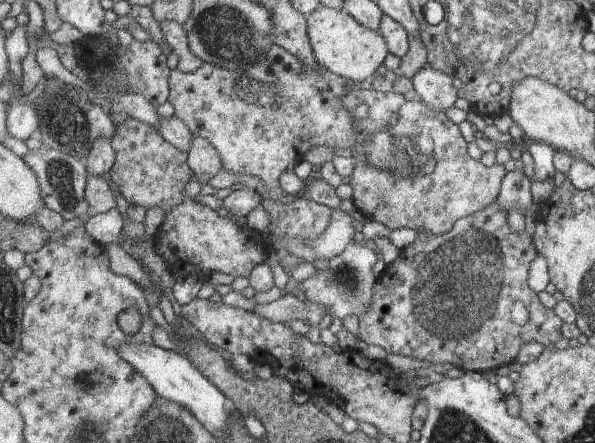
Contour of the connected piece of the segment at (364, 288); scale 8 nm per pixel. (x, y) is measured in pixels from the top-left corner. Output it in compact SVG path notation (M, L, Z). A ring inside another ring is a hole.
M353 242L339 256L333 257L327 263L327 268L316 269L317 275L314 279L308 279L306 283L306 295L312 295L312 299L318 304L327 306L332 316L340 320L348 315L364 317L371 301L377 291L378 278L373 272L374 266L378 263L378 255L368 249L364 243Z

